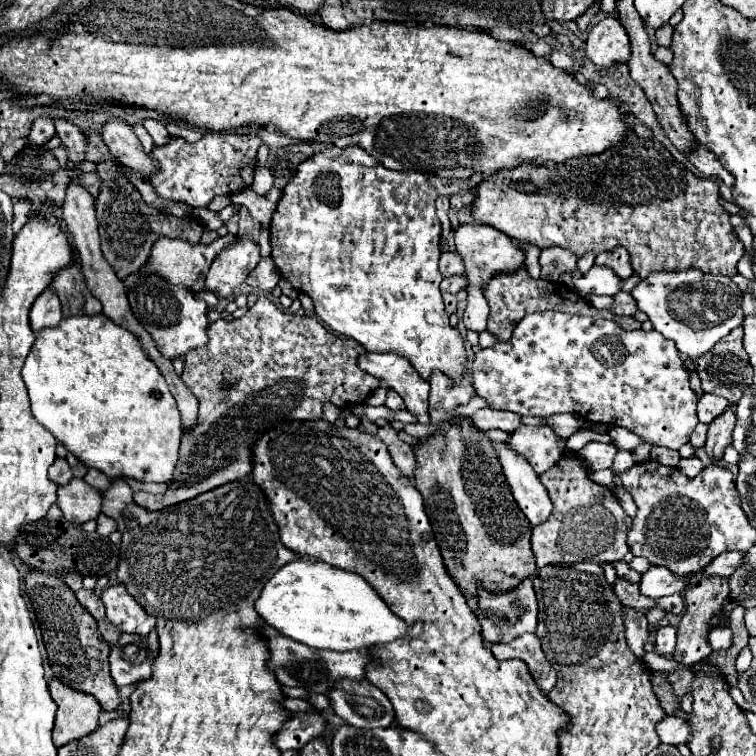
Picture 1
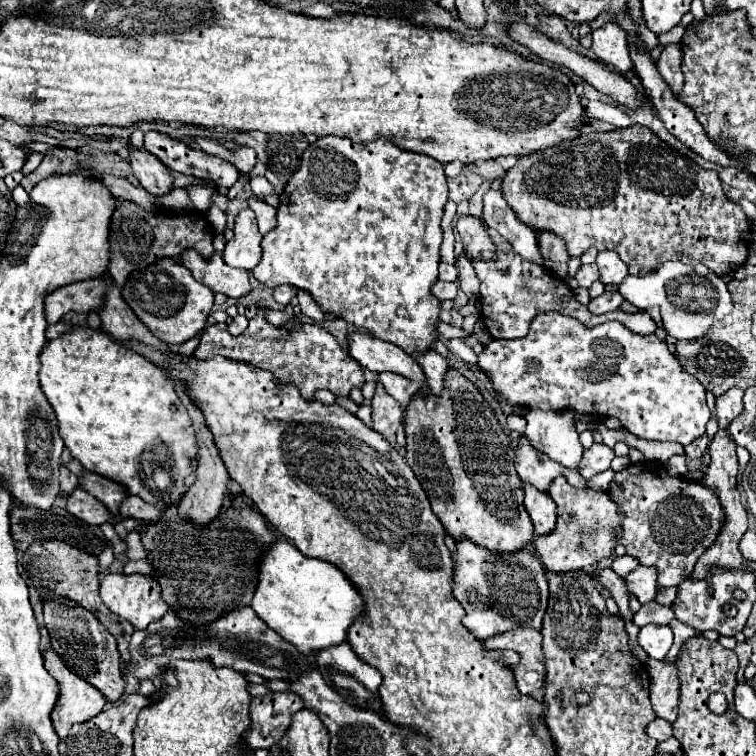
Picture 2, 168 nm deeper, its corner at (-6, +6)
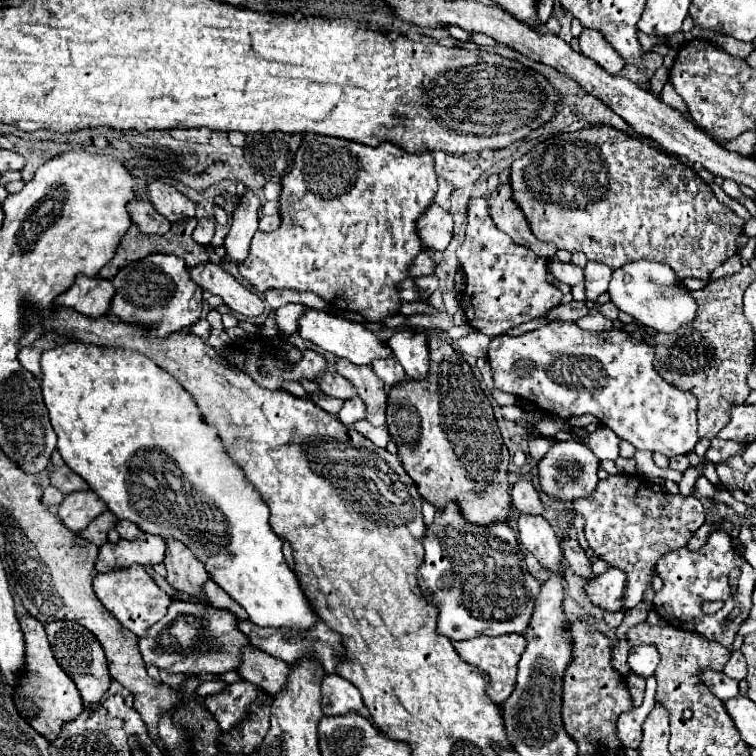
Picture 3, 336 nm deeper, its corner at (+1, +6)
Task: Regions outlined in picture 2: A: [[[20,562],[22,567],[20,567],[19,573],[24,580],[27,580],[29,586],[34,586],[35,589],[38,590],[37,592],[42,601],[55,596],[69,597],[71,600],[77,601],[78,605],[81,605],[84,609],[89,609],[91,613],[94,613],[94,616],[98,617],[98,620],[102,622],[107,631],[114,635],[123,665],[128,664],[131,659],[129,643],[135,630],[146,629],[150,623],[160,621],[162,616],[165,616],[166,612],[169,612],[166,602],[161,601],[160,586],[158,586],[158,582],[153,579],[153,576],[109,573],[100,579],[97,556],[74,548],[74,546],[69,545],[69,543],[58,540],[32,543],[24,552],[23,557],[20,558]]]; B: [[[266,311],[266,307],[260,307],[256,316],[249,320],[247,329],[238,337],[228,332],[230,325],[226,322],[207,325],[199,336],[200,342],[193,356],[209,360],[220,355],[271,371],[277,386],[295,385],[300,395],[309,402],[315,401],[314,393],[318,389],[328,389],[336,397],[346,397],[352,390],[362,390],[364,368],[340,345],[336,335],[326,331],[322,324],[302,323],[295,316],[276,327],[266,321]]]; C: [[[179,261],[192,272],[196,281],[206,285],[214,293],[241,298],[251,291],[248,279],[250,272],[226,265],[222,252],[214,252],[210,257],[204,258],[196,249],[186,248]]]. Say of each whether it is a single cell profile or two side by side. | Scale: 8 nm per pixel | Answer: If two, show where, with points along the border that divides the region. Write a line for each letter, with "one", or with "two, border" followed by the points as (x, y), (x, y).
A: two, border (100, 579), (98, 590), (103, 604), (111, 612), (125, 619), (135, 629)
B: one
C: one

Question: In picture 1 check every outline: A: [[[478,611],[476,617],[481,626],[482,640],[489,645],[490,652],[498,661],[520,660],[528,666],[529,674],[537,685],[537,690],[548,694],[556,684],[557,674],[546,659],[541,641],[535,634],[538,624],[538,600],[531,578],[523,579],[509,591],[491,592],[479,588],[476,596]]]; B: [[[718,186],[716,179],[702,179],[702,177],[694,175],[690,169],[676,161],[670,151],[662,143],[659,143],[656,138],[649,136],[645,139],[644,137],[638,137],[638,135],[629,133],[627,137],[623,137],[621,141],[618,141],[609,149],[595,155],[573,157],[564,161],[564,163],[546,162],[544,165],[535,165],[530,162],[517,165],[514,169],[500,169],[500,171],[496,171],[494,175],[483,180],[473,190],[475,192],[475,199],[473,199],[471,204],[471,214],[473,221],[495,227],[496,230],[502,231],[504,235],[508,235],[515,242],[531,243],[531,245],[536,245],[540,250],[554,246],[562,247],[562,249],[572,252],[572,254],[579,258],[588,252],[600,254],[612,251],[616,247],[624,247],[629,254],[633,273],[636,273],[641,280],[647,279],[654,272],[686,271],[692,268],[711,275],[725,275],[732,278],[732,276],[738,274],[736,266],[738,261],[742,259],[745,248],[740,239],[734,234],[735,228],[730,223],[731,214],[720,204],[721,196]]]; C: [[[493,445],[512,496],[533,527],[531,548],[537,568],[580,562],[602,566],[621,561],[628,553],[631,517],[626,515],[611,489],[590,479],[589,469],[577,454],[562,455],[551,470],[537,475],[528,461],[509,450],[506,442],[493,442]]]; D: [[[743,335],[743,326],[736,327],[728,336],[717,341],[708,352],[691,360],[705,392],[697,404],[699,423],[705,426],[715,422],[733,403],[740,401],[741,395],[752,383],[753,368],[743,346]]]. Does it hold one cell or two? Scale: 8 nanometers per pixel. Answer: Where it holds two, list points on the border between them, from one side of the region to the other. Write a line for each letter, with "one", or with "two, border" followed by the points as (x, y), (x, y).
A: two, border (534, 634), (526, 632), (515, 636), (508, 642), (495, 642), (489, 645)
B: one
C: two, border (539, 475), (539, 481), (547, 490), (552, 503), (552, 509), (547, 520), (533, 528)
D: two, border (705, 393), (715, 393), (724, 396), (732, 404)

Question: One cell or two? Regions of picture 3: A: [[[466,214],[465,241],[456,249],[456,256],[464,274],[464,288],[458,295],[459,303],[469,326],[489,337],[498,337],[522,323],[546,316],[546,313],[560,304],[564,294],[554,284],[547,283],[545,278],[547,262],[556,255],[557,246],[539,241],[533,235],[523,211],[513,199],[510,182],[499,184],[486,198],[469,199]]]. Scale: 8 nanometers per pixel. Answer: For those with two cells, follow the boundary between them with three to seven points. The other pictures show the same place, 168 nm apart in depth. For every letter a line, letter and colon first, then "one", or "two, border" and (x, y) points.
A: two, border (486, 198), (492, 222), (517, 244), (530, 248), (547, 260)

